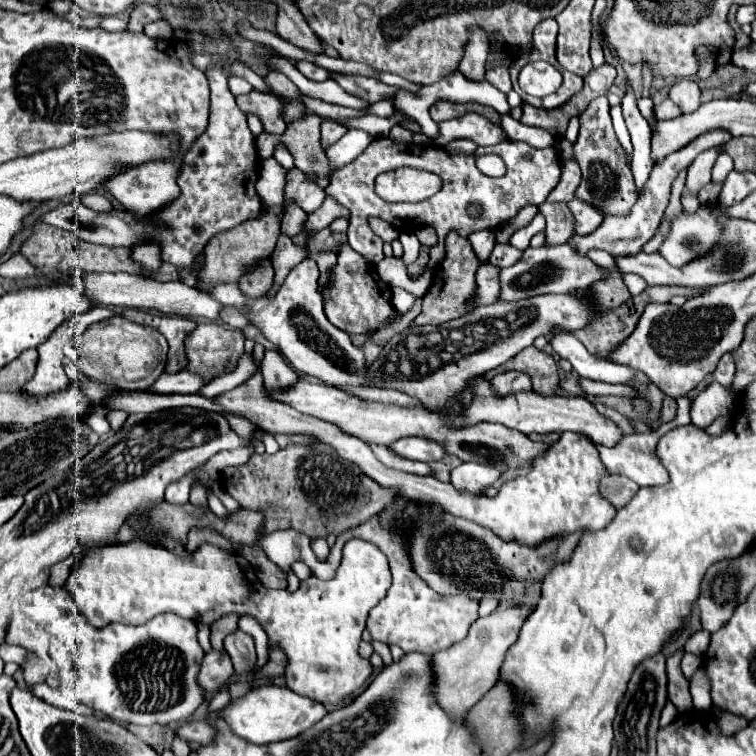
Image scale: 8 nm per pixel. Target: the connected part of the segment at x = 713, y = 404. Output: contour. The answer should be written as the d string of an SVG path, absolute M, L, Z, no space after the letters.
M713 382L703 392L695 396L691 402L691 424L697 428L707 428L717 416L721 414L735 414L737 412L737 394Z

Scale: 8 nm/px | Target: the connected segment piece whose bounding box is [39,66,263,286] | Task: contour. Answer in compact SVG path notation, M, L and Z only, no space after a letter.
M217 66L209 68L207 72L209 86L211 86L211 116L209 128L193 142L191 150L183 158L181 174L177 184L181 186L181 196L173 200L169 206L153 214L145 220L135 220L125 210L111 210L111 212L95 212L83 206L79 200L61 204L51 212L45 212L39 220L45 224L53 224L61 230L69 230L79 234L81 240L93 244L107 244L107 246L127 246L139 244L141 240L157 240L163 248L163 262L171 262L181 268L181 282L195 286L197 272L185 272L187 266L193 264L195 256L203 252L207 240L217 232L229 230L249 218L259 214L261 200L255 192L257 182L257 152L255 140L247 126L247 116L235 104L235 96L227 88L229 74Z

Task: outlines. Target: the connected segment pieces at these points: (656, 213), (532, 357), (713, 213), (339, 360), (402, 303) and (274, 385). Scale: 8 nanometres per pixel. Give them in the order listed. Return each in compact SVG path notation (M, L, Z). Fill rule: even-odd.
M709 130L707 134L695 138L695 142L689 142L687 146L683 146L683 150L677 150L675 154L669 154L667 158L663 158L661 164L653 166L653 172L651 172L651 176L649 176L649 180L647 180L647 184L643 188L643 194L639 194L637 204L633 206L631 214L623 216L623 218L621 216L607 216L595 232L591 232L587 236L571 238L569 244L573 246L573 250L577 254L583 254L583 256L587 256L587 252L593 250L593 248L607 250L611 256L623 256L623 254L637 254L637 252L641 252L643 244L647 240L651 240L655 230L659 228L659 222L661 222L663 212L665 212L667 202L669 202L671 184L677 178L677 174L681 170L685 170L697 158L697 154L701 154L701 152L705 152L709 148L717 148L719 144L725 144L729 140L731 140L731 134L727 130Z
M531 346L531 348L523 350L523 352L519 352L515 358L507 360L503 366L499 366L499 368L483 374L481 378L491 380L499 372L519 370L519 372L525 372L525 374L531 376L531 380L533 380L533 392L539 392L539 394L547 396L553 395L559 386L557 369L557 364L551 354L541 352L535 346Z
M701 206L695 214L683 212L673 218L671 232L659 252L673 266L683 266L693 258L707 254L721 235L717 206Z
M307 258L301 264L297 264L289 276L285 278L283 286L279 288L279 292L275 294L273 300L267 298L257 298L257 300L247 300L237 284L221 284L215 286L215 290L211 292L211 296L215 300L219 300L221 304L229 304L229 306L241 306L245 308L249 320L265 334L267 340L271 340L281 354L285 356L285 360L299 372L321 378L323 382L343 388L359 398L367 398L367 400L379 400L383 404L399 404L399 406L421 406L415 398L397 392L397 390L379 390L375 386L369 384L367 372L365 372L365 358L363 352L351 344L349 334L339 330L337 326L331 326L331 322L327 320L325 312L323 312L323 298L317 292L317 278L319 278L319 268L315 264L315 260Z
M393 287L392 289L391 303L399 312L407 312L411 306L413 306L413 300L415 296L409 294L406 290L399 287Z
M267 350L261 360L261 374L267 390L285 390L287 386L295 386L299 376L293 372L293 368L283 360L283 356L277 350Z

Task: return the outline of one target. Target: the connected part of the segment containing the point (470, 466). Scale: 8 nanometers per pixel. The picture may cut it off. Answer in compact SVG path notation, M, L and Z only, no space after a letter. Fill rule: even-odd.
M467 462L451 472L451 484L457 490L485 492L504 471L503 466L483 466L477 462Z

